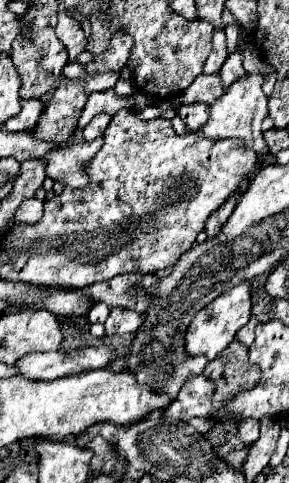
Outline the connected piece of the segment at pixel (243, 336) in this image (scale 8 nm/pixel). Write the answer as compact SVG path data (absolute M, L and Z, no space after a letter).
M253 316L253 318L251 318L251 320L249 320L249 322L247 322L239 332L237 332L237 336L235 336L235 338L237 338L239 342L243 342L245 346L251 346L251 342L253 342L253 338L255 338L253 330L255 330L255 326L257 326L257 324L259 324L259 322L257 322L257 320L255 320L255 316Z

